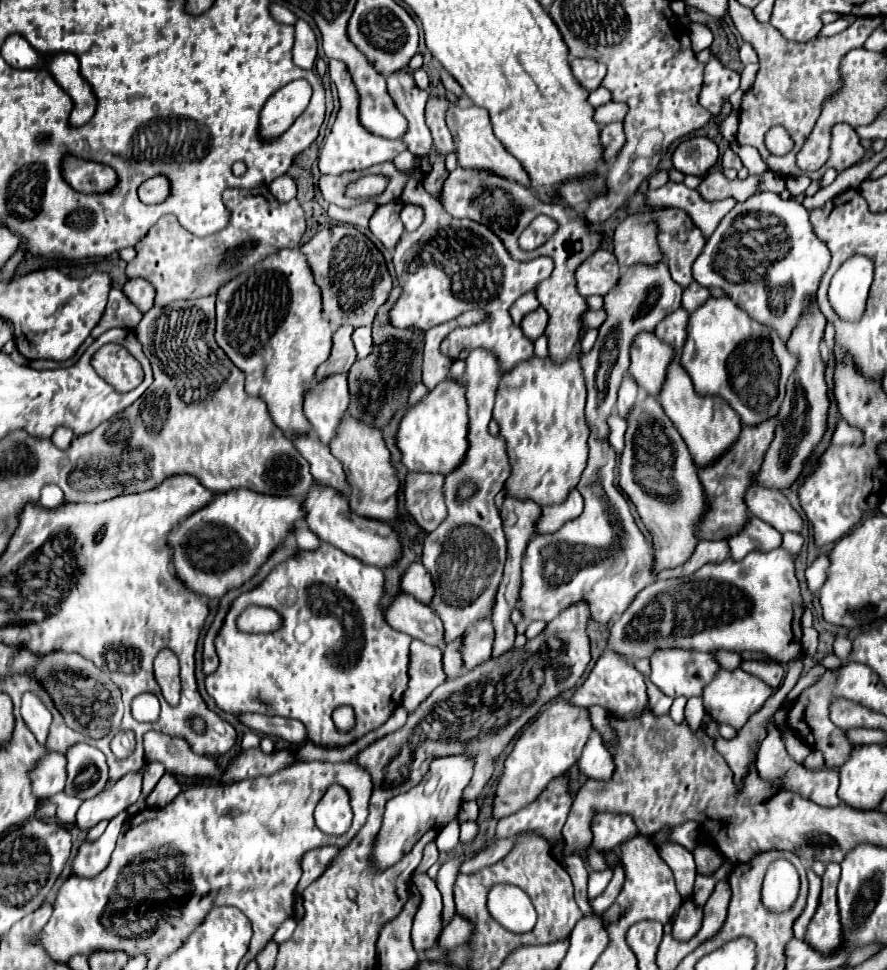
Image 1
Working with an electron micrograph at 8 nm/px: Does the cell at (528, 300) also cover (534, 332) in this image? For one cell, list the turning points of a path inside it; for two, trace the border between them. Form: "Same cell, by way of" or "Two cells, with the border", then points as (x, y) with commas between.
Two cells, with the border (520, 325), (522, 318), (524, 318), (524, 316), (528, 314), (528, 312), (533, 312), (534, 310), (536, 310), (536, 308), (539, 308), (540, 306)

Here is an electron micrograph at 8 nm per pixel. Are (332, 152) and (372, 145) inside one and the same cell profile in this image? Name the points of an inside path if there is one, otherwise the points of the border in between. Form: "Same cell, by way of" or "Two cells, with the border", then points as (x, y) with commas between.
Same cell, by way of (361, 146)

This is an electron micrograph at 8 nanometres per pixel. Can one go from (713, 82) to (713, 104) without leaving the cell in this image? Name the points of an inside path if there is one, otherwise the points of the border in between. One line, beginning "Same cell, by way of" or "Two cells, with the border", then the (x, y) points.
Same cell, by way of (714, 93)

